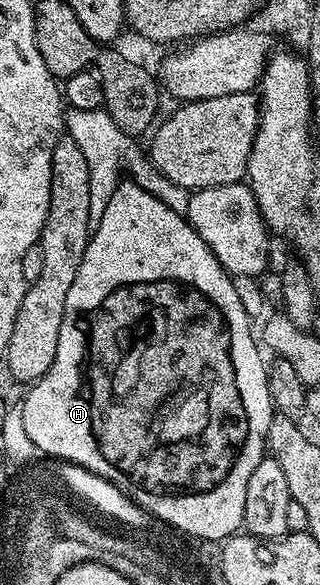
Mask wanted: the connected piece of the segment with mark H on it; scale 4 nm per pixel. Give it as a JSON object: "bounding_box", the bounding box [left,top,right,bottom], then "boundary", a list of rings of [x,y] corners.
{"bounding_box":[19,178,275,541],"boundary":[[[122,178],[115,193],[111,193],[111,201],[107,201],[107,209],[103,209],[99,229],[90,234],[79,273],[75,273],[75,281],[67,293],[63,325],[59,325],[59,349],[55,349],[55,361],[44,377],[26,390],[29,392],[25,395],[25,404],[19,407],[23,429],[38,452],[55,460],[65,460],[85,467],[98,480],[117,486],[150,516],[158,515],[163,522],[178,527],[177,531],[182,536],[193,536],[204,541],[224,541],[242,530],[247,481],[251,481],[255,465],[266,458],[269,426],[275,414],[267,389],[267,363],[261,360],[262,348],[259,343],[257,348],[253,340],[254,328],[243,309],[243,301],[239,301],[239,293],[235,293],[233,280],[234,276],[225,271],[223,265],[219,265],[215,253],[211,253],[203,237],[199,237],[197,230],[189,224],[182,212],[163,205],[159,197],[147,193],[147,189],[132,179]]]}

